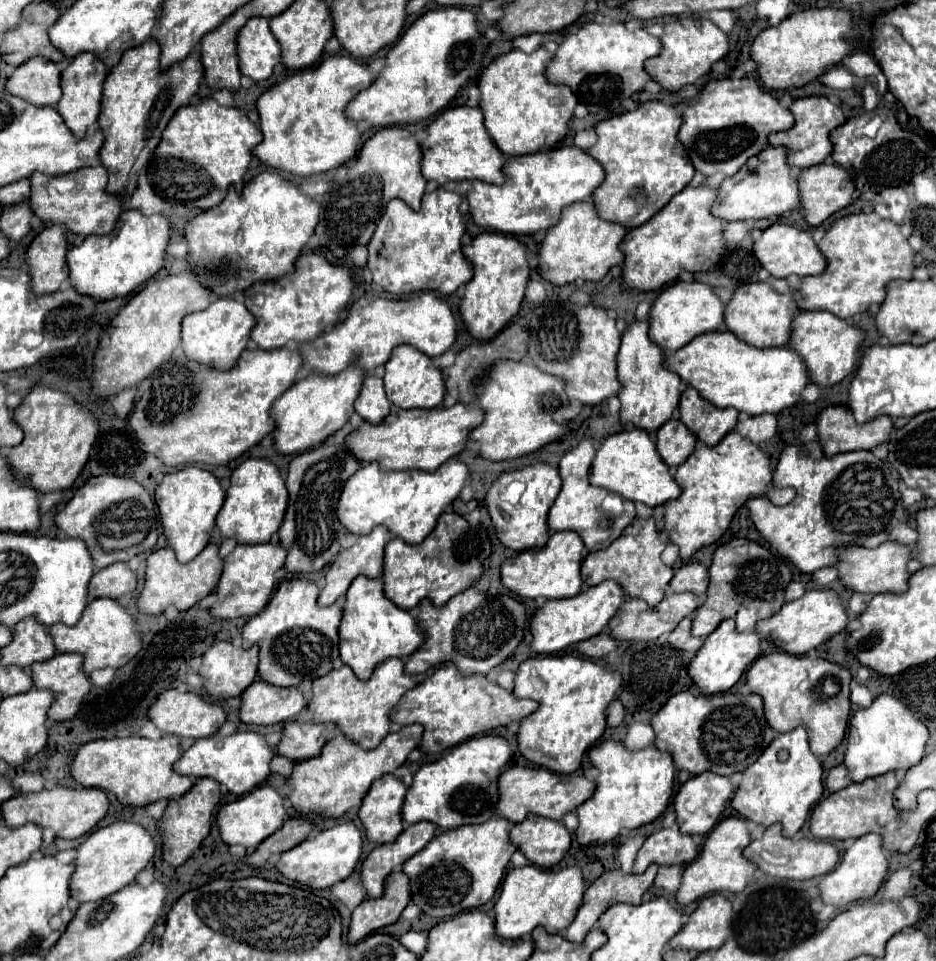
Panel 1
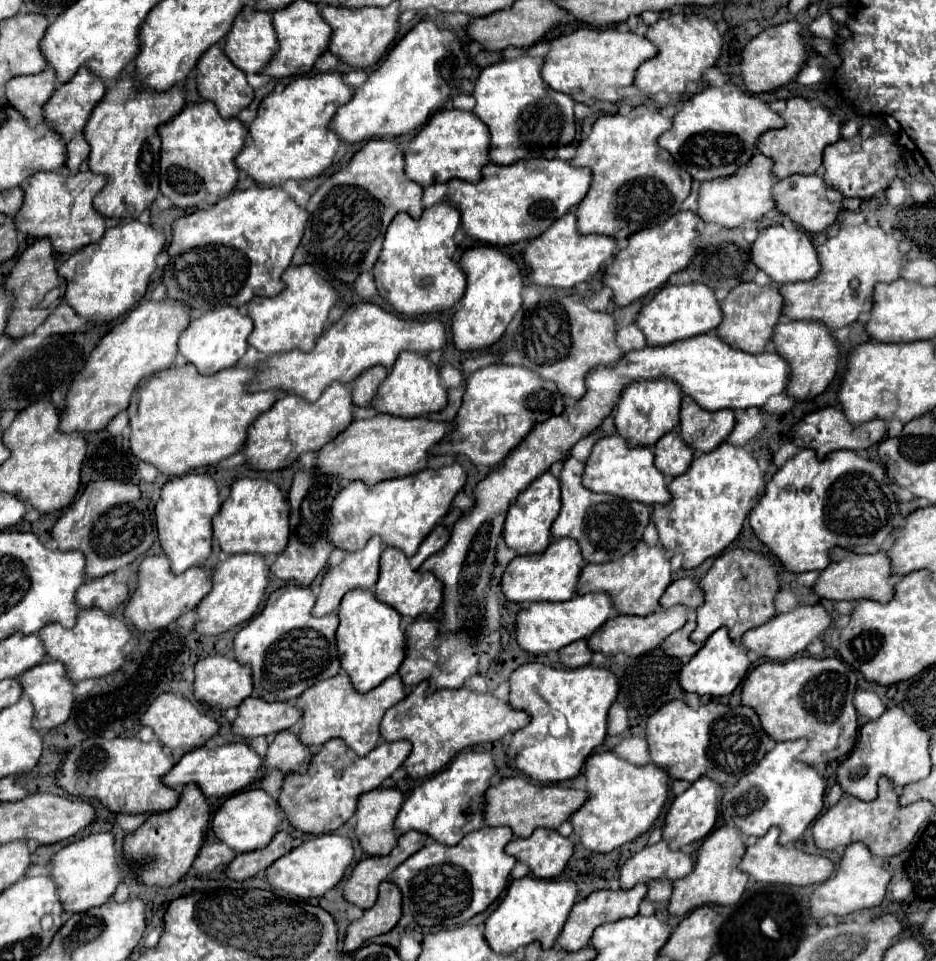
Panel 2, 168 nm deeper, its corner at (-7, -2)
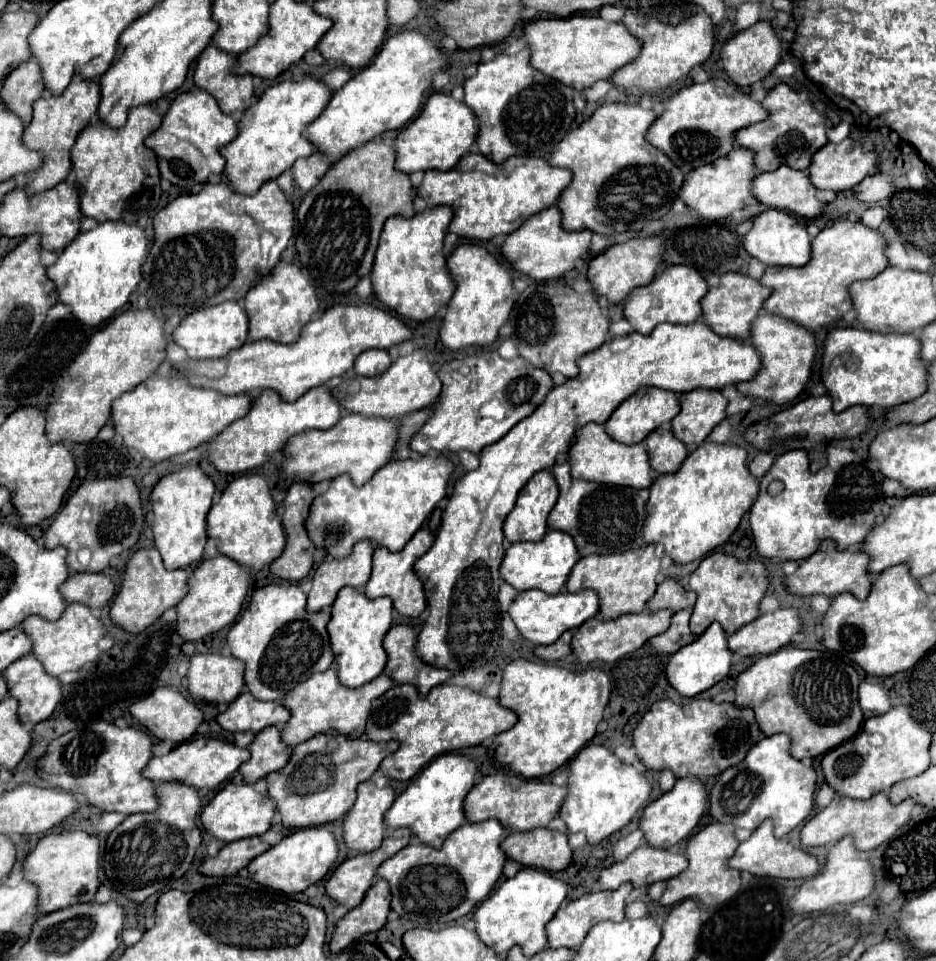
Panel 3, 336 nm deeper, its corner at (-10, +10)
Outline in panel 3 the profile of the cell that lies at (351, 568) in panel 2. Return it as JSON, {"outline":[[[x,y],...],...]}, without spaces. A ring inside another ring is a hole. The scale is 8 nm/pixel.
{"outline":[[[361,540],[355,544],[351,556],[343,560],[323,560],[313,576],[313,588],[307,596],[307,610],[319,612],[329,608],[343,586],[361,590],[371,576],[371,556],[373,544],[369,540]]]}

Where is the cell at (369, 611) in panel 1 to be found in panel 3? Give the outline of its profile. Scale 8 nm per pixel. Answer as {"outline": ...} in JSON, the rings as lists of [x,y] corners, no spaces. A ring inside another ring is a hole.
{"outline":[[[341,588],[337,594],[337,600],[331,606],[331,620],[327,624],[331,650],[335,654],[337,662],[337,674],[339,682],[347,688],[357,688],[373,678],[377,678],[385,664],[387,654],[383,650],[383,638],[393,622],[393,604],[389,598],[365,598],[355,588]]]}

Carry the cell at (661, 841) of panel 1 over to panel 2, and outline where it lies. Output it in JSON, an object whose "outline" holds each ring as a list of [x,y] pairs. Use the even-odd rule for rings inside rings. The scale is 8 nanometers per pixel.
{"outline":[[[660,840],[654,846],[642,848],[638,854],[626,860],[620,872],[622,888],[628,890],[638,882],[644,880],[656,880],[656,878],[668,878],[678,880],[686,874],[690,874],[694,868],[692,856],[682,850],[672,850],[668,842]]]}

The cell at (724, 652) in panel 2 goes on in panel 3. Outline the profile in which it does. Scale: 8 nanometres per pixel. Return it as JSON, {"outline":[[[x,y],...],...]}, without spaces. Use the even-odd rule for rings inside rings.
{"outline":[[[713,622],[699,638],[695,638],[695,642],[683,646],[679,652],[671,654],[669,662],[667,662],[667,680],[669,684],[685,698],[693,698],[705,690],[709,690],[713,684],[717,684],[719,680],[723,680],[729,674],[731,668],[731,650],[727,648],[727,636],[723,632],[723,628]]]}

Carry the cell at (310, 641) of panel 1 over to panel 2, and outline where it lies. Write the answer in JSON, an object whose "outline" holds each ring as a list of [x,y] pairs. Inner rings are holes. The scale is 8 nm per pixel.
{"outline":[[[286,584],[278,588],[266,602],[264,610],[256,614],[234,638],[234,654],[240,664],[250,664],[254,674],[254,696],[260,696],[264,700],[294,700],[304,690],[308,690],[312,684],[332,678],[340,672],[340,660],[338,660],[338,646],[336,646],[336,628],[338,628],[338,616],[328,614],[322,618],[312,616],[312,608],[316,604],[316,596],[306,586]]]}

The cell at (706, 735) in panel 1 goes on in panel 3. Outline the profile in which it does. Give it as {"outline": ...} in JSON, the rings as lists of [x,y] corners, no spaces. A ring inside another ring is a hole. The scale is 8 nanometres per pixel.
{"outline":[[[691,698],[685,704],[659,700],[637,724],[633,746],[637,750],[637,758],[649,772],[671,770],[675,778],[711,778],[725,768],[739,764],[759,738],[761,730],[751,708],[737,708],[727,702],[717,704],[703,698]]]}

